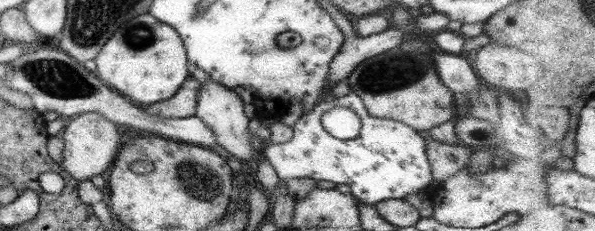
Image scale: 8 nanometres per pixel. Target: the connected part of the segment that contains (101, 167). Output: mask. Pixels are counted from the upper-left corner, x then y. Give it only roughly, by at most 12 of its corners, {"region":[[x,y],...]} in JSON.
{"region":[[95,112],[61,129],[59,164],[78,183],[109,170],[117,124]]}

